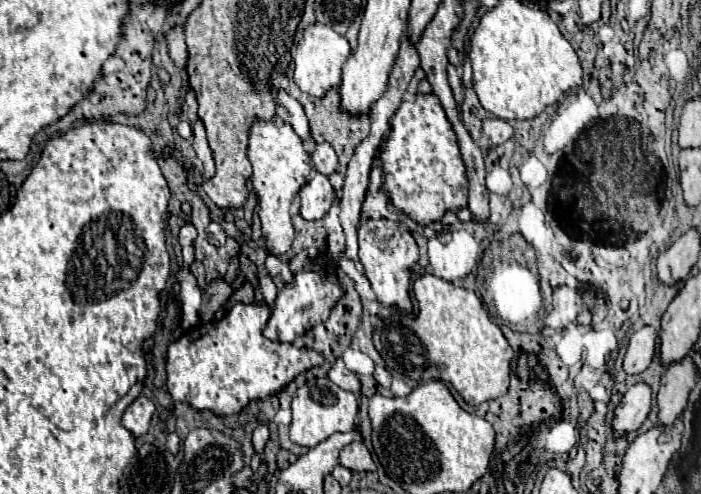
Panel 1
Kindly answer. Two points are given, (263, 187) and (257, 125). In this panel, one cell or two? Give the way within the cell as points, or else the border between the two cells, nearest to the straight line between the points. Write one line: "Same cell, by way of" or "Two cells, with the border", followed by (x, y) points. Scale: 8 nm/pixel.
Same cell, by way of (261, 188), (257, 182), (273, 155), (273, 140)

